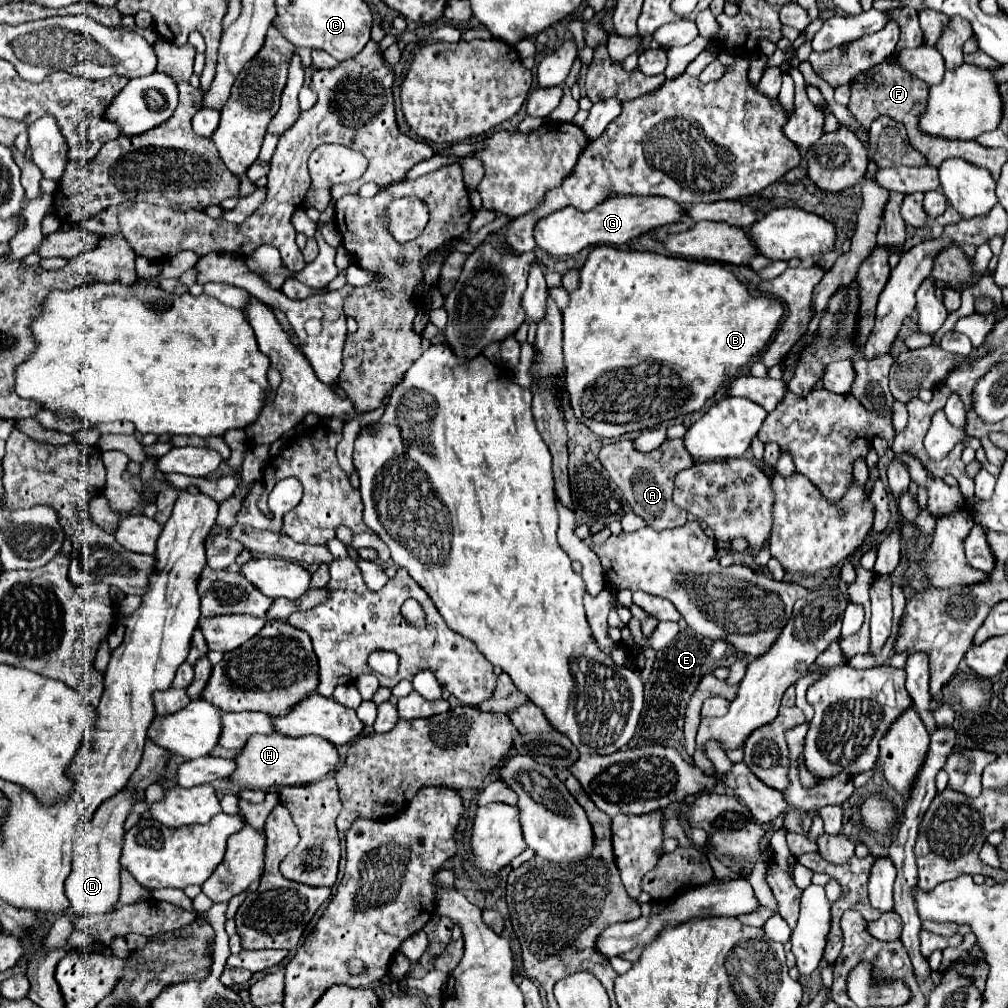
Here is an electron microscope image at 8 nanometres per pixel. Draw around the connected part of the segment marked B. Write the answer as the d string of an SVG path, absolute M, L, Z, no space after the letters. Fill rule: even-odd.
M595 247L583 269L581 269L581 285L577 291L571 293L569 305L563 309L563 355L565 355L565 377L567 377L567 391L571 397L571 405L575 411L575 417L587 425L595 435L599 437L621 437L631 431L645 431L653 429L655 425L667 423L671 419L689 415L689 413L699 413L703 405L713 399L717 389L735 379L737 371L749 363L753 363L763 349L771 343L773 333L779 329L781 319L783 319L783 303L775 297L769 295L751 295L749 287L731 273L731 269L723 263L717 261L689 261L681 257L671 257L671 255L661 255L661 253L651 253L651 251L633 251L633 249L617 249L617 247Z

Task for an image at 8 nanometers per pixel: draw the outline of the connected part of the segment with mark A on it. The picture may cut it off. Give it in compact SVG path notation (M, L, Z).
M619 439L615 443L603 445L601 453L599 453L599 461L605 467L605 471L611 475L611 479L617 483L617 487L623 491L623 495L627 497L633 513L637 513L647 527L655 529L655 531L663 531L669 527L677 527L683 525L687 521L687 511L679 509L673 503L673 481L675 475L683 469L687 469L689 465L697 463L685 449L683 439L673 439L673 441L665 441L659 449L643 455L637 453L633 449L633 443L629 439Z

